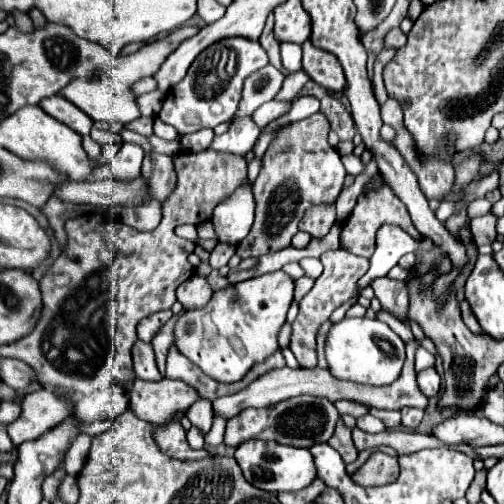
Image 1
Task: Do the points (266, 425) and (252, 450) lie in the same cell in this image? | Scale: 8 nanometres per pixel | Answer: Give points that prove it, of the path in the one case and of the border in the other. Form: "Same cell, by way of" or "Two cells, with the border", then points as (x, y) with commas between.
Two cells, with the border (236, 447), (248, 440), (258, 439), (266, 442), (277, 442), (286, 446), (295, 446), (296, 448), (309, 449)

